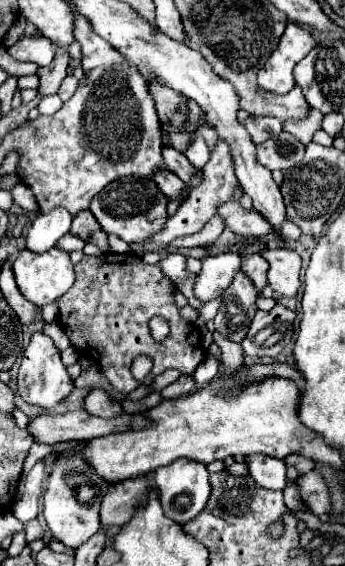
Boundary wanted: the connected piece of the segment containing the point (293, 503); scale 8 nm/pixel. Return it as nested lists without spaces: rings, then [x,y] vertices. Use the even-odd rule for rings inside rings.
[[[290,484],[290,486],[284,490],[284,502],[286,502],[286,506],[288,506],[290,510],[294,510],[294,512],[308,512],[306,506],[302,506],[302,500],[298,498],[298,486],[294,486],[294,484]]]

